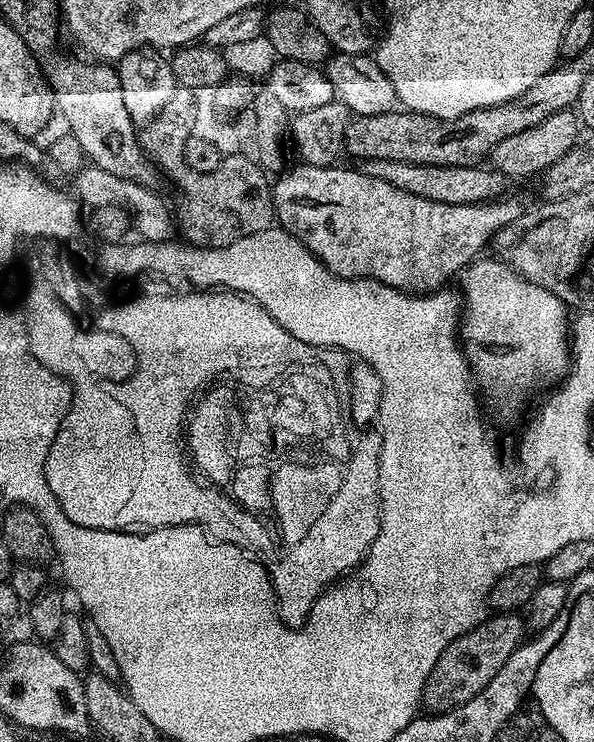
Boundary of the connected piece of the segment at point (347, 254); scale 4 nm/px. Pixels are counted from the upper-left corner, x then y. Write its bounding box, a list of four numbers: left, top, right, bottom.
[272,162,526,294]

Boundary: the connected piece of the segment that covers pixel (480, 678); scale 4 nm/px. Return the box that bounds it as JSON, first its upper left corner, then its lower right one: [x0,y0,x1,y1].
[421,613,526,714]

